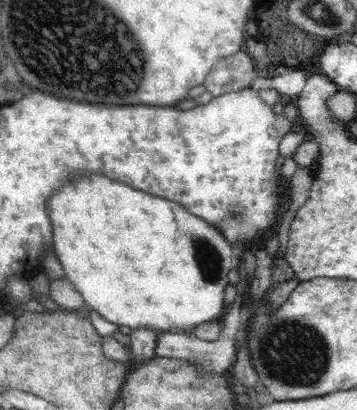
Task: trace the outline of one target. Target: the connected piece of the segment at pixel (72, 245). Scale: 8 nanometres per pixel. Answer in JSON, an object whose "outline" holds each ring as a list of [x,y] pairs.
{"outline":[[[78,174],[71,182],[66,180],[63,189],[57,191],[57,193],[53,193],[49,197],[47,207],[45,208],[47,208],[51,230],[53,230],[52,241],[55,255],[64,269],[65,278],[73,283],[75,289],[83,296],[84,303],[90,309],[101,315],[101,317],[105,317],[109,323],[118,325],[120,330],[129,332],[131,330],[135,331],[137,327],[152,327],[152,329],[156,329],[161,334],[178,329],[178,331],[182,331],[187,335],[193,335],[193,329],[195,327],[199,327],[199,325],[207,322],[219,323],[222,319],[227,307],[223,300],[225,287],[229,285],[229,277],[227,275],[229,275],[229,271],[235,266],[233,264],[233,251],[231,251],[231,247],[227,245],[227,241],[225,241],[225,237],[221,233],[217,233],[215,229],[211,229],[199,217],[187,213],[181,205],[177,205],[173,201],[167,201],[167,199],[159,199],[159,197],[147,195],[147,193],[141,193],[141,191],[133,191],[127,185],[121,185],[121,183],[115,183],[115,181],[105,179],[103,175],[95,175],[95,177],[85,179],[85,176]]]}

